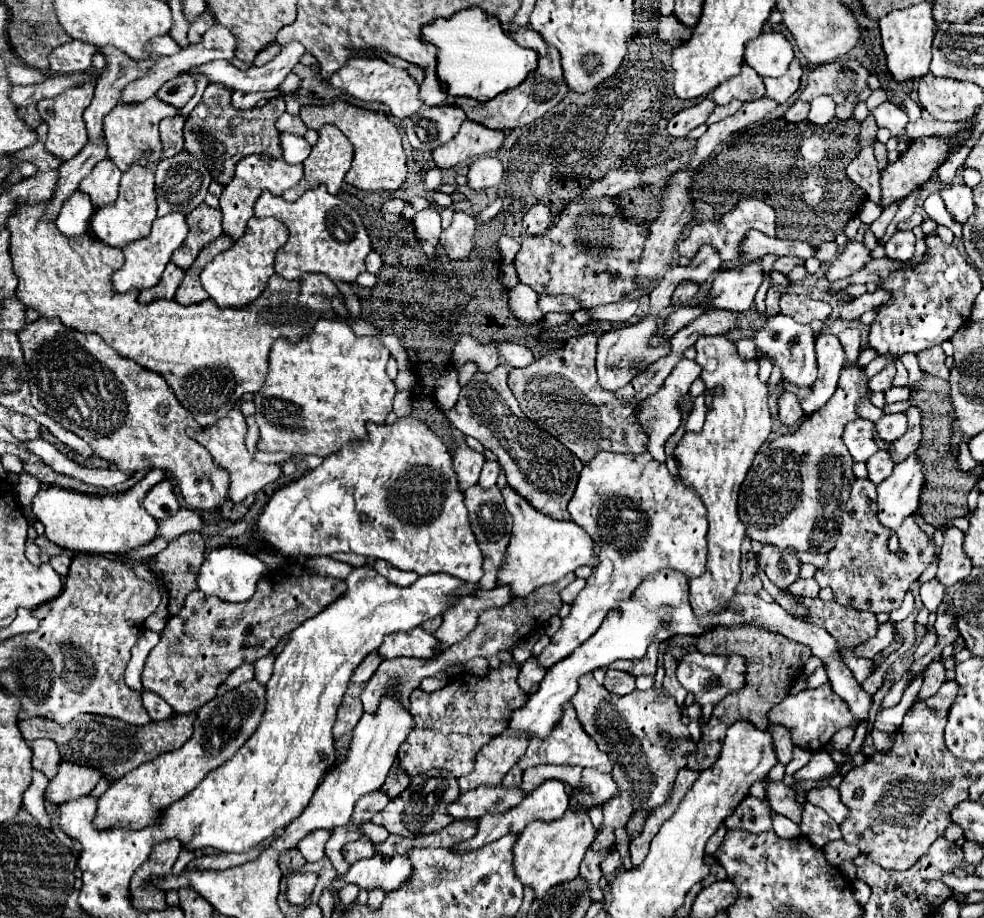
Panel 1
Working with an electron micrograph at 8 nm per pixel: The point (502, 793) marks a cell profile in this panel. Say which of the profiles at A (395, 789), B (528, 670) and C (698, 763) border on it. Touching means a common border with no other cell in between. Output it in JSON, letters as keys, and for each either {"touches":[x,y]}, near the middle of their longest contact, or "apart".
{"A":"apart","B":"apart","C":"apart"}

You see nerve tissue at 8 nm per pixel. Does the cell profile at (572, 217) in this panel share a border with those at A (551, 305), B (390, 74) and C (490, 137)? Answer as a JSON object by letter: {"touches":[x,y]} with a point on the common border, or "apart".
{"A":{"touches":[564,295]},"B":"apart","C":"apart"}

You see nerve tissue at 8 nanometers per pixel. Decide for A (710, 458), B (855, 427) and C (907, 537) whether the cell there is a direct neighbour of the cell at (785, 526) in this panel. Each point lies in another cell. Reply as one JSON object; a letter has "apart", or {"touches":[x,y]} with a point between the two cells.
{"A":{"touches":[740,488]},"B":{"touches":[844,442]},"C":{"touches":[842,515]}}

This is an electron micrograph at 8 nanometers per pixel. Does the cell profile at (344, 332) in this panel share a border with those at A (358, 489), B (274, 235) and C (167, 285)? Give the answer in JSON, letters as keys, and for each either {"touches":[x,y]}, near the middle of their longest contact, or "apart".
{"A":{"touches":[359,441]},"B":"apart","C":"apart"}

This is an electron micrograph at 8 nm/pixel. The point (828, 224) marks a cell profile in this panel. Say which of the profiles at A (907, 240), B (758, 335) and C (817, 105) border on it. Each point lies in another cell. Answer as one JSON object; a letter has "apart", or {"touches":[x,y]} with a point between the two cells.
{"A":"apart","B":"apart","C":{"touches":[817,123]}}

